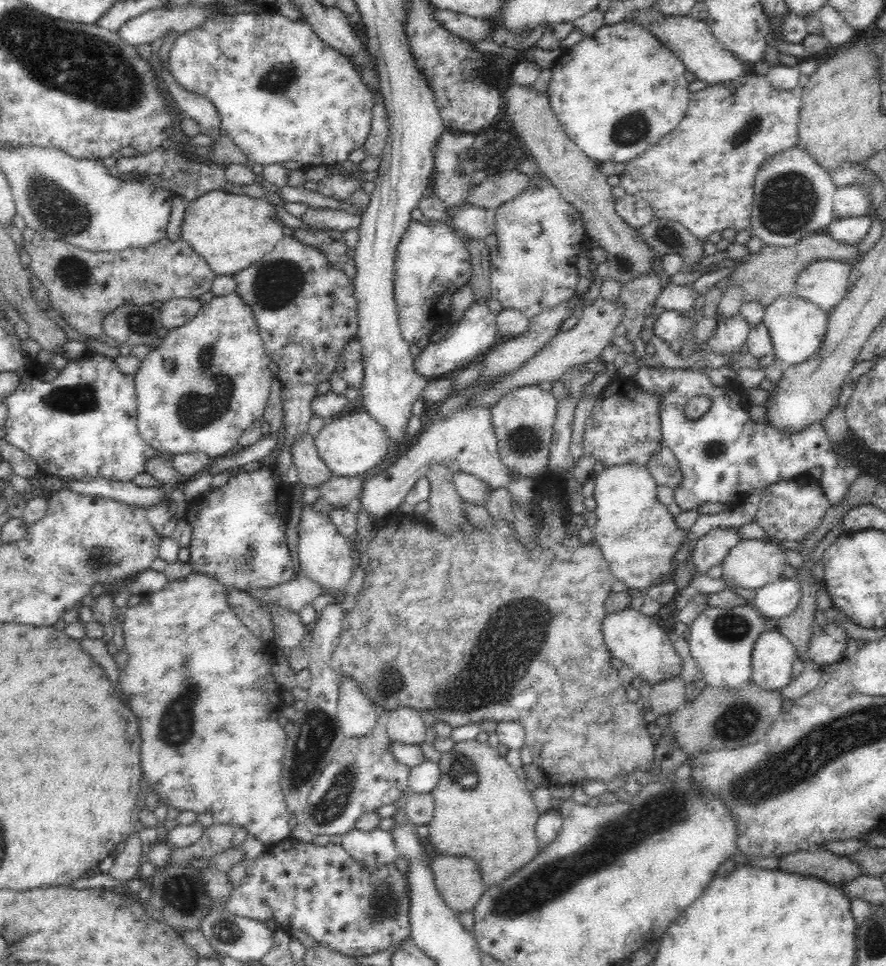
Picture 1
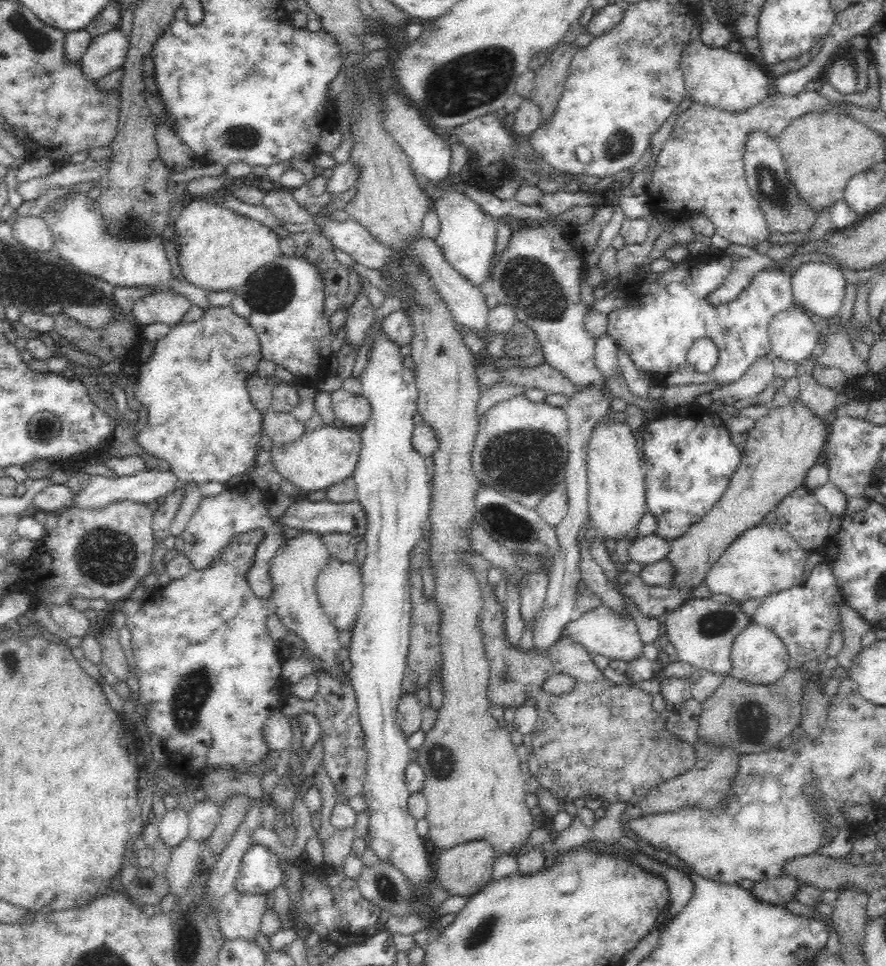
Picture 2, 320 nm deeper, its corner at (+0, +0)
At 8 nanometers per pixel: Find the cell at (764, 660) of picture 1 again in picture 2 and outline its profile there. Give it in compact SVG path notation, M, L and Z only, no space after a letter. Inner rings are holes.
M751 622L734 638L730 648L730 670L727 676L752 684L772 684L782 678L784 672L791 667L788 651L780 638L766 626Z

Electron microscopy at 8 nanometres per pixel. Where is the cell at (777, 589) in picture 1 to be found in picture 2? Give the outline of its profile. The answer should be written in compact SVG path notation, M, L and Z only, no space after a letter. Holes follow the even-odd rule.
M827 562L816 564L802 585L769 594L761 599L752 622L766 626L784 643L792 664L817 660L826 653L833 633L841 632L840 607L836 601L838 581Z

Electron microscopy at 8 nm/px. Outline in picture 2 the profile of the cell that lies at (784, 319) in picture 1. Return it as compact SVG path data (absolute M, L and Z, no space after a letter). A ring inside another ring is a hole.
M790 307L769 322L772 354L780 360L801 362L817 352L819 331L802 307Z

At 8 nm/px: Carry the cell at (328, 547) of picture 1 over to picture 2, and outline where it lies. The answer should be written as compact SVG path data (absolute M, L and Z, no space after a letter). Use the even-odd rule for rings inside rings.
M332 560L316 581L318 600L336 631L353 630L363 603L363 580L358 562Z

